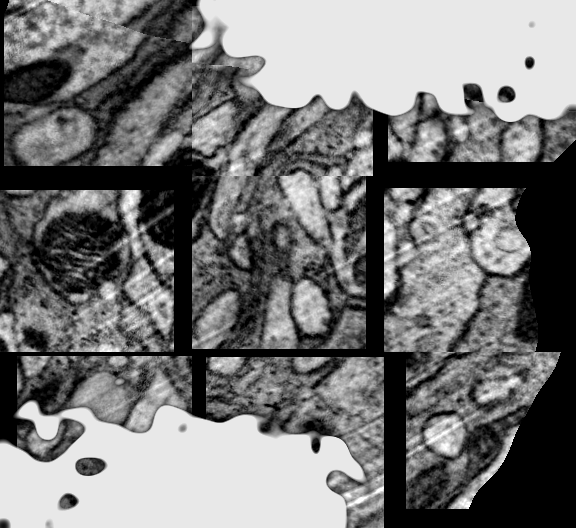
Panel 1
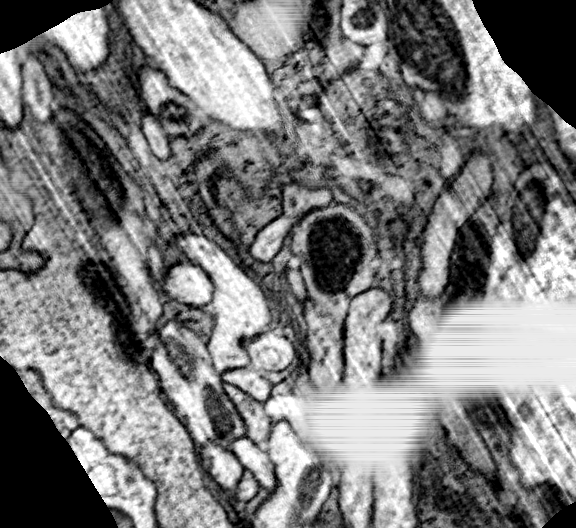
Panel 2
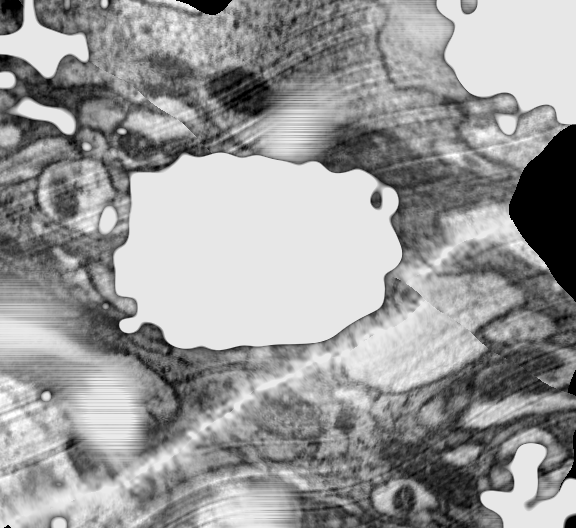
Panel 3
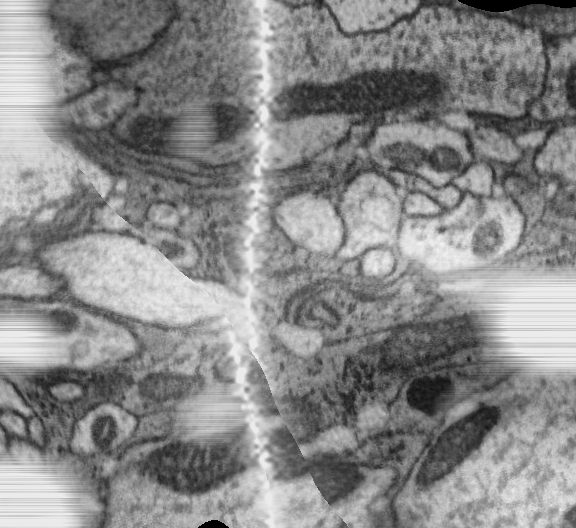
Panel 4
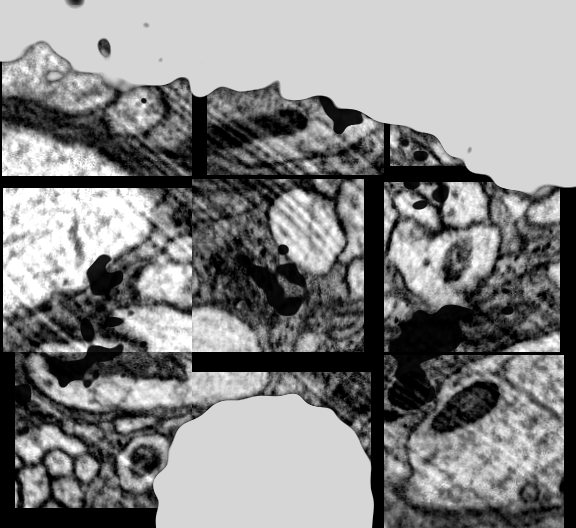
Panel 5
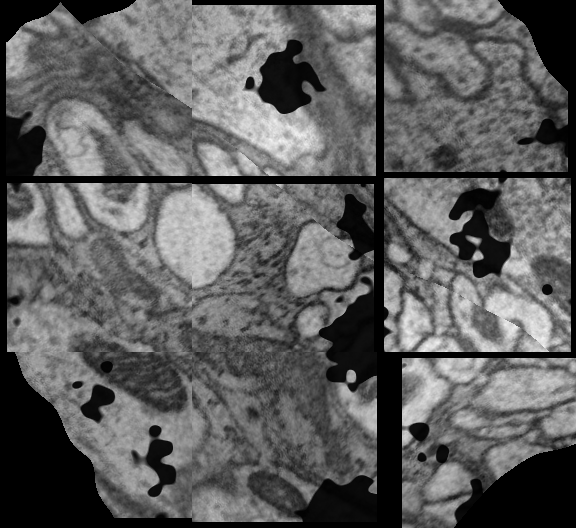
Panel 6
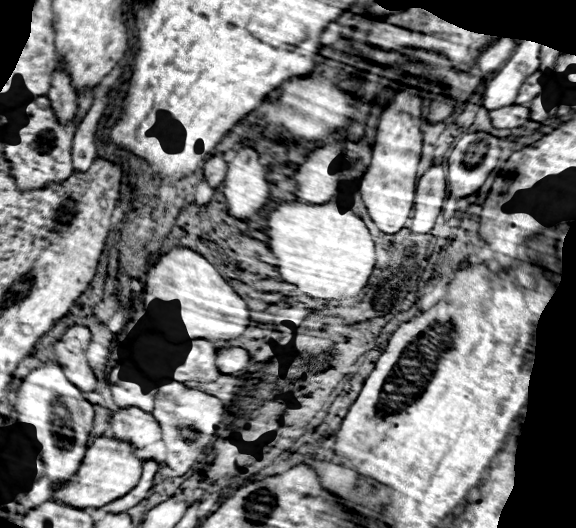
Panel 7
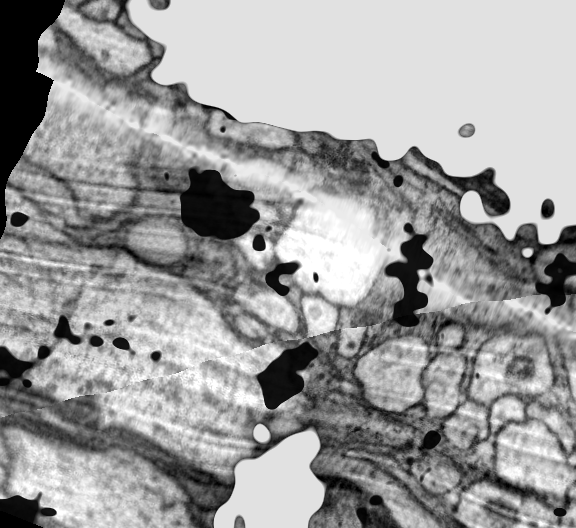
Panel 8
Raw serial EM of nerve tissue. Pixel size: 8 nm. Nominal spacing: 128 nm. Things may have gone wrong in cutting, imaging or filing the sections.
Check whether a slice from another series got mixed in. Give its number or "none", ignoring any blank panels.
none

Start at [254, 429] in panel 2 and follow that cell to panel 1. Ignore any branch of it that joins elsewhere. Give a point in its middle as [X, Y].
[367, 166]

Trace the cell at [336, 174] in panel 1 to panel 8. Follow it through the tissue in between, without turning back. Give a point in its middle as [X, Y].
[468, 424]

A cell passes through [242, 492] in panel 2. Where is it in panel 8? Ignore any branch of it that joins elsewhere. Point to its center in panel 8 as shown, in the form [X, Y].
[503, 409]

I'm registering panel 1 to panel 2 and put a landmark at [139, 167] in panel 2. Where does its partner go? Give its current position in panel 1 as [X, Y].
[282, 407]

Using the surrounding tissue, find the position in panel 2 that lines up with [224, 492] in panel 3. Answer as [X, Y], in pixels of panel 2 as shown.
[490, 151]

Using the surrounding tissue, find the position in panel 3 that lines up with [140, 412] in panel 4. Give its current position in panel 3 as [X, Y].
[370, 483]

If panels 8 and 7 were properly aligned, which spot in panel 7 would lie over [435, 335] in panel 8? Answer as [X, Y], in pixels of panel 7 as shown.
[245, 351]

